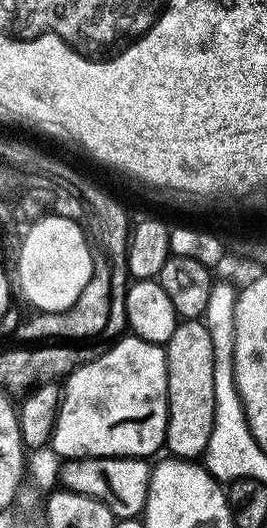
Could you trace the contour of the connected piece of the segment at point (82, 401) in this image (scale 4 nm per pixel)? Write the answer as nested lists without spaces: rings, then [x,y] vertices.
[[[132,335],[122,336],[110,350],[103,351],[99,359],[84,364],[68,375],[62,388],[60,411],[53,429],[51,446],[63,459],[85,457],[151,457],[164,446],[166,419],[169,417],[167,393],[166,355],[162,346],[147,343]]]

